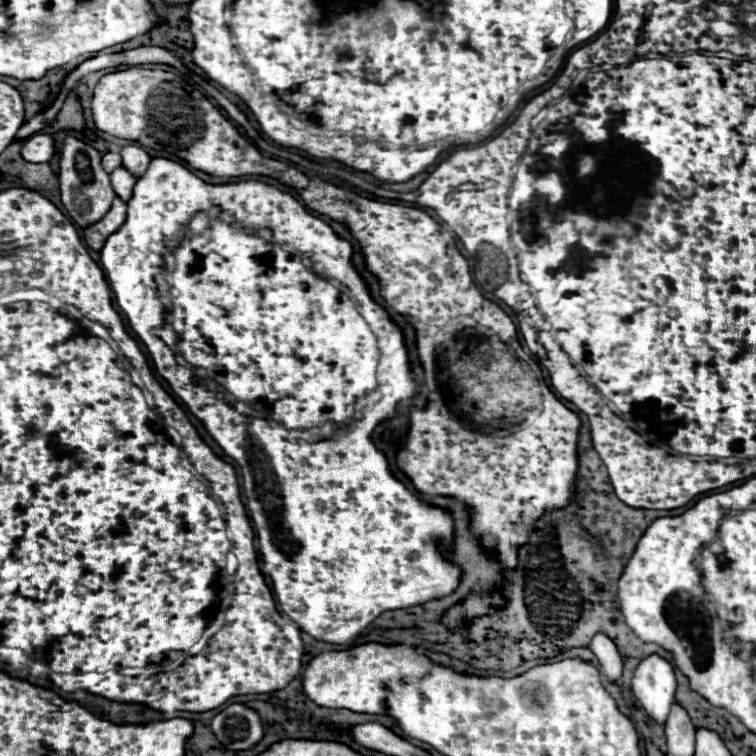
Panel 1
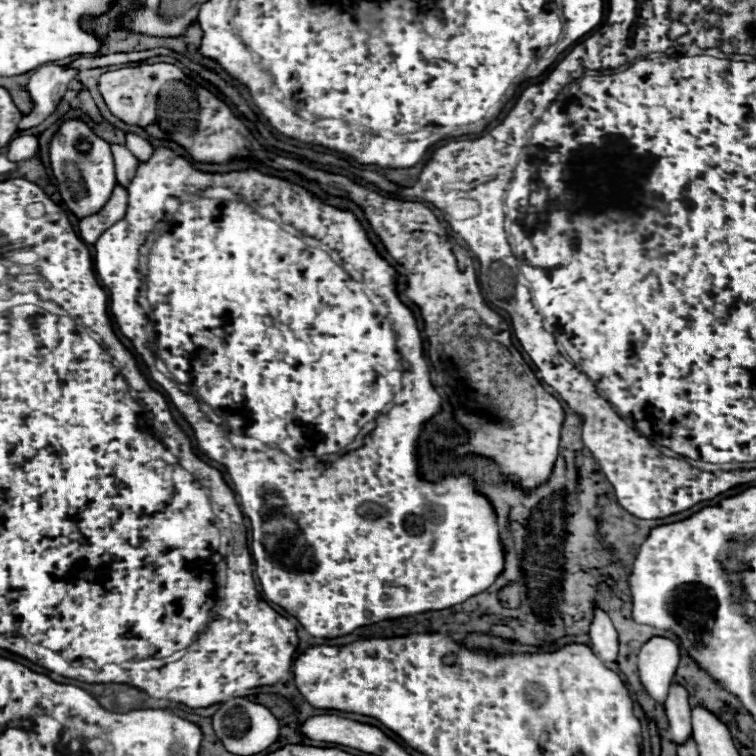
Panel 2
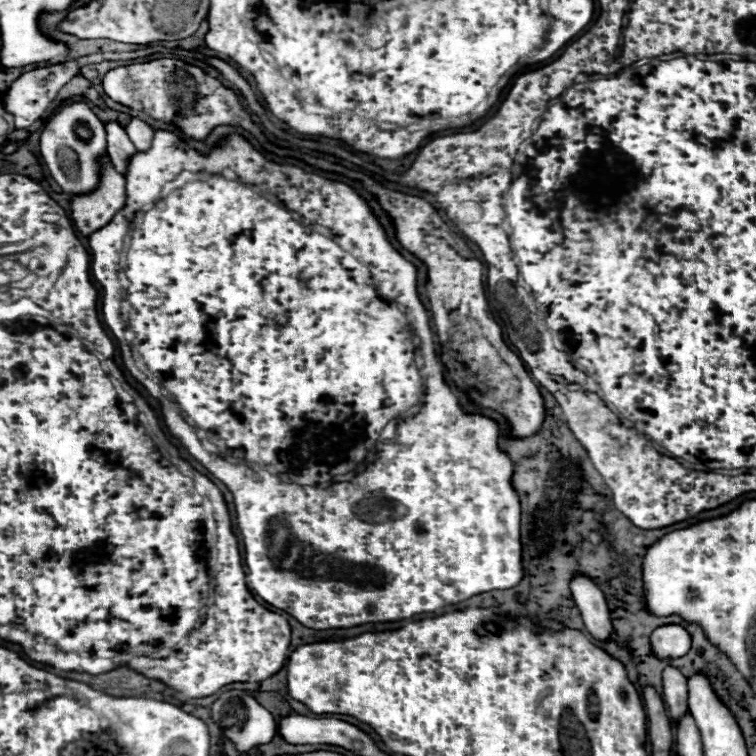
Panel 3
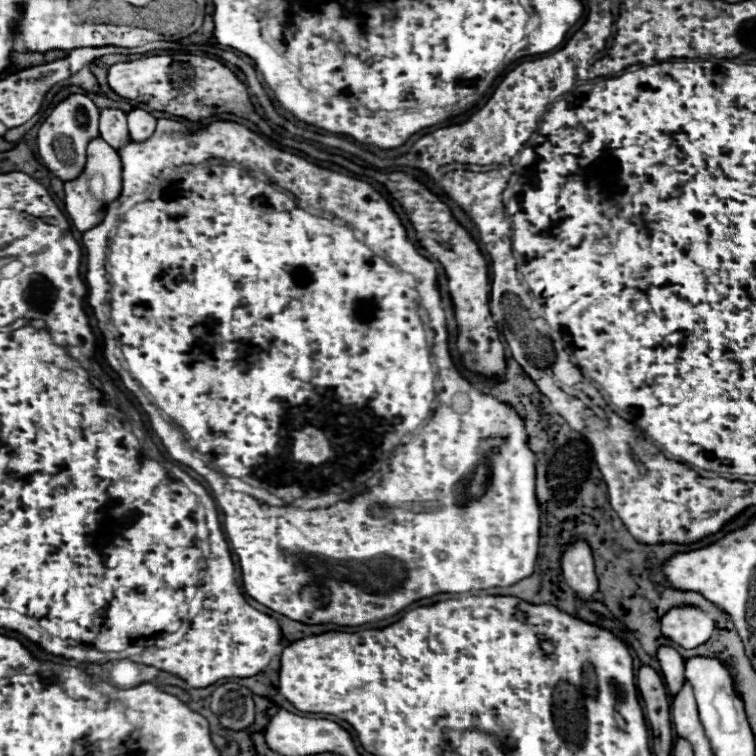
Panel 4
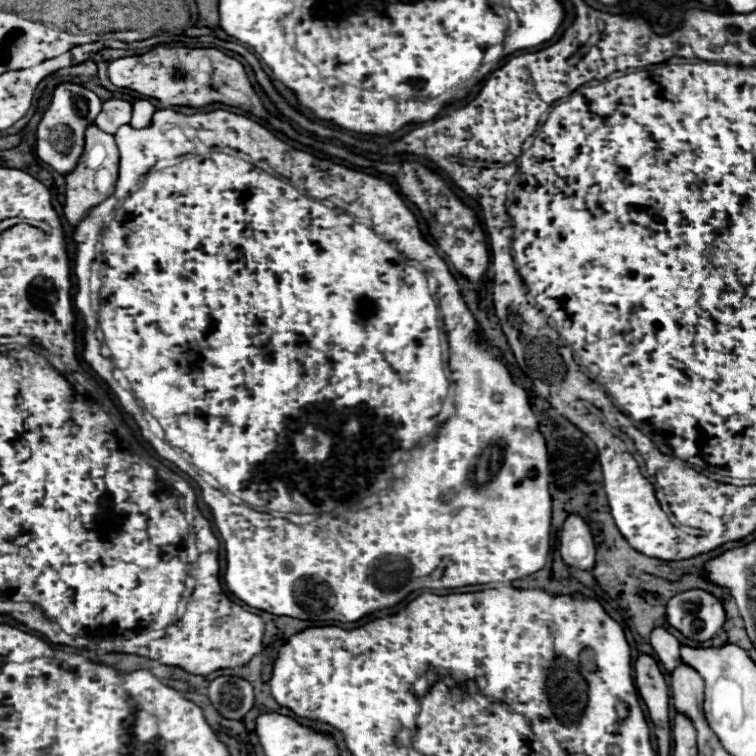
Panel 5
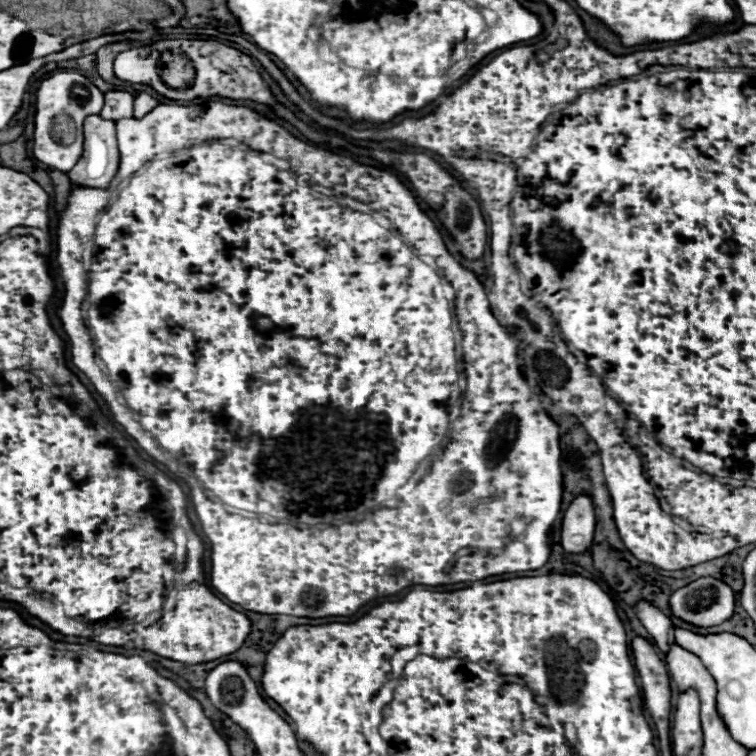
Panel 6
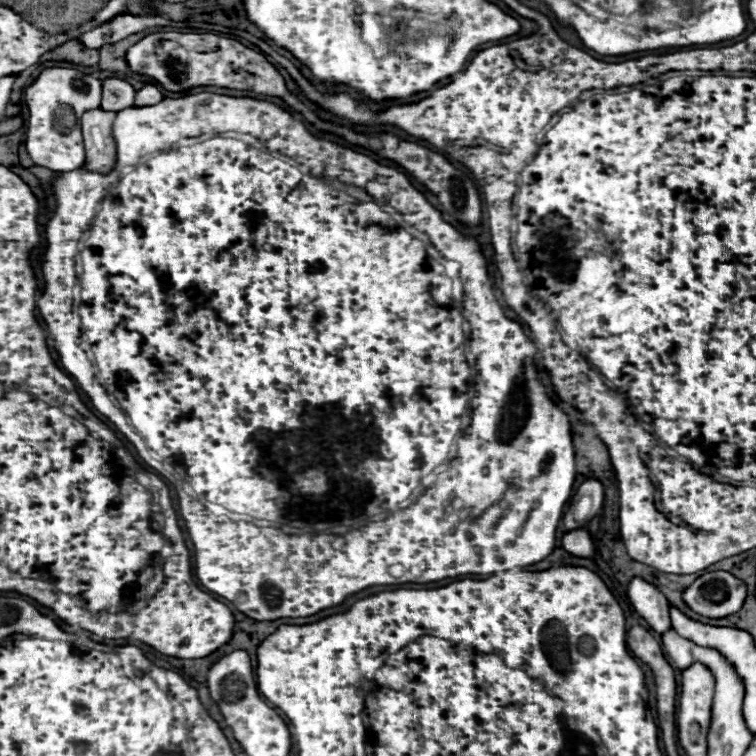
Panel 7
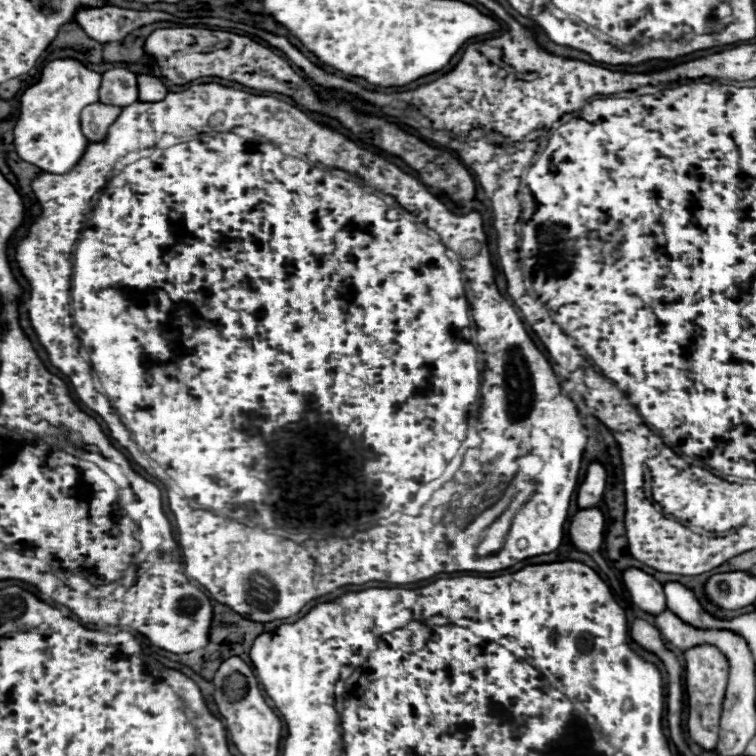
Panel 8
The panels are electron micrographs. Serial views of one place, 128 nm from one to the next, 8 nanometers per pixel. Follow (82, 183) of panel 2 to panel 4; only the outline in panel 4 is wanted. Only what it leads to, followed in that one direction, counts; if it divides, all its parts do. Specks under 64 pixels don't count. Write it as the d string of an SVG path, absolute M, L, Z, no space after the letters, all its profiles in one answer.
M70 94L50 112L50 116L40 126L38 138L36 138L38 156L42 158L46 168L54 176L58 176L62 182L74 180L82 174L86 164L86 146L92 138L98 136L98 116L100 116L100 110L88 96Z

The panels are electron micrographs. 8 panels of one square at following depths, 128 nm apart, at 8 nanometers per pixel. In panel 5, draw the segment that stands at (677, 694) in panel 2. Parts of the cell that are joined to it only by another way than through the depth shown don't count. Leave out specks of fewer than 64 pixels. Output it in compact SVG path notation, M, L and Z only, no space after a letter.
M654 628L650 632L650 644L664 668L672 672L680 658L680 642L666 628Z

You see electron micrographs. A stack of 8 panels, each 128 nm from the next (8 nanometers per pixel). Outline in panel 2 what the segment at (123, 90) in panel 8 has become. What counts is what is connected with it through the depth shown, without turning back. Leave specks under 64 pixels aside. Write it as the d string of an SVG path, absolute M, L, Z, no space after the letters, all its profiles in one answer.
M110 144L110 148L114 154L114 164L116 164L116 182L120 186L128 188L128 184L132 182L132 178L136 174L138 160L134 158L134 154L124 144Z

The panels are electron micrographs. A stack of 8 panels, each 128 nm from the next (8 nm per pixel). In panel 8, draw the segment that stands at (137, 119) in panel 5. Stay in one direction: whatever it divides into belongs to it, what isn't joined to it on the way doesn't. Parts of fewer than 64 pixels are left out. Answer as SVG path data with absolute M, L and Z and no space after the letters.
M140 74L138 76L138 100L140 102L158 102L168 94L166 84L152 76L152 74Z

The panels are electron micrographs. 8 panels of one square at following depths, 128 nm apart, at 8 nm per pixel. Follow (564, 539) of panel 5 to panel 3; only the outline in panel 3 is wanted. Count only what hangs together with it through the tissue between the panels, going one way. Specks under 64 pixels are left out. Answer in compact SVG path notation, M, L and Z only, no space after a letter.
M576 574L572 578L570 592L590 636L596 640L608 640L612 632L612 622L602 590L598 590L592 578L586 578L584 574Z

